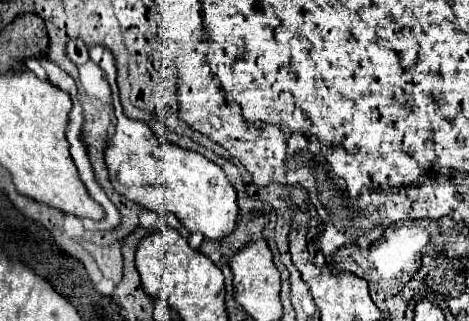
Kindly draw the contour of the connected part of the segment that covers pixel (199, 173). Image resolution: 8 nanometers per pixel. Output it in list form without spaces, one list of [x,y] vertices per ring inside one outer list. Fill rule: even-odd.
[[[93,44],[89,46],[89,56],[103,68],[113,90],[117,126],[113,136],[107,138],[107,148],[103,150],[113,188],[139,206],[151,208],[159,214],[175,214],[189,232],[201,232],[209,240],[219,240],[229,234],[235,226],[239,208],[235,202],[235,190],[227,182],[225,172],[193,150],[161,142],[149,124],[137,124],[137,120],[127,118],[119,102],[115,54],[101,44]]]

